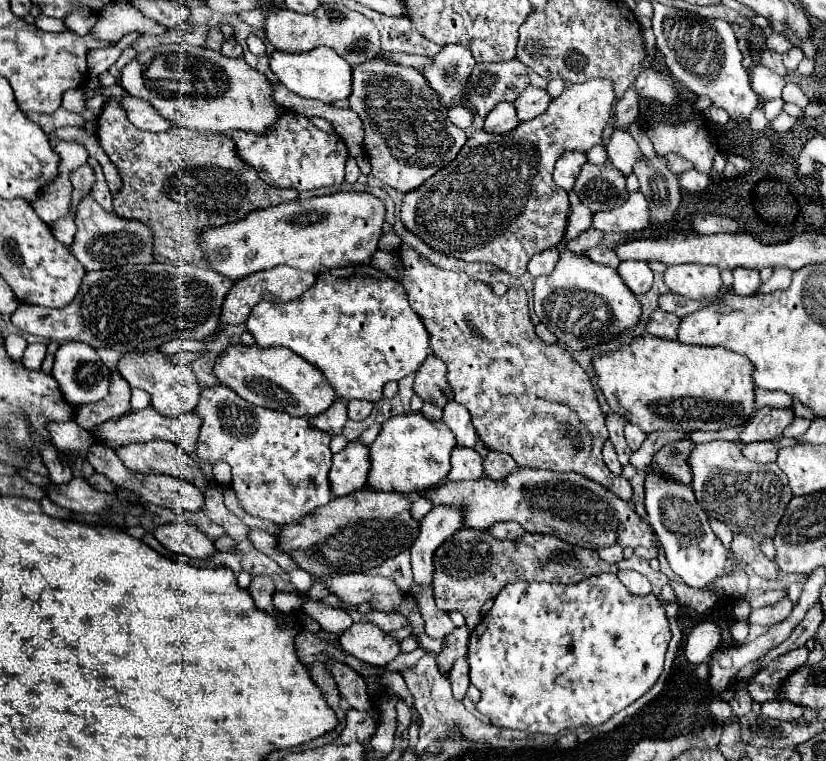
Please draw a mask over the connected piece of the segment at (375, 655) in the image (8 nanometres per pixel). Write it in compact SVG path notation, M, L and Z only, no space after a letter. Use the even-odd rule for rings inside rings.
M369 621L353 623L343 635L339 635L339 643L345 653L373 665L385 665L401 653L399 639Z

